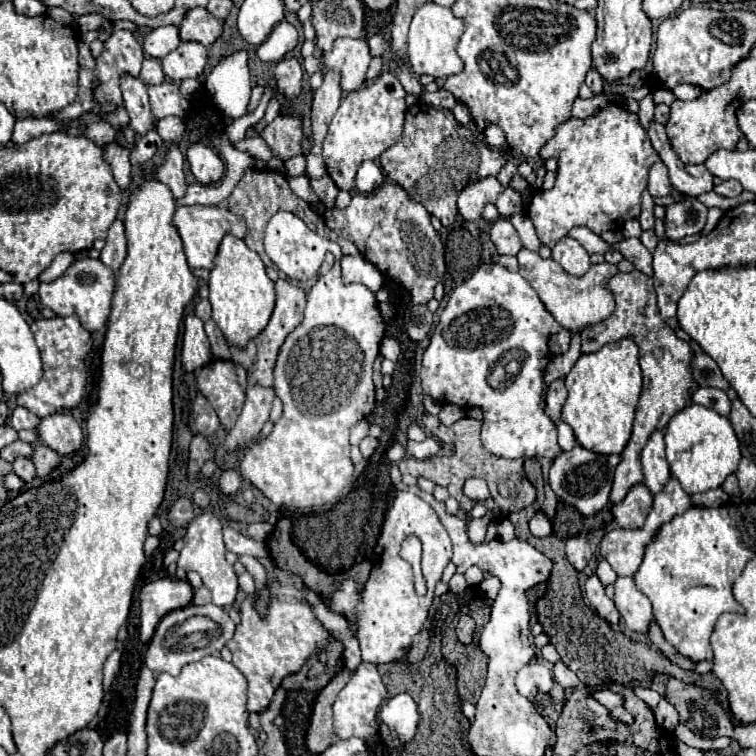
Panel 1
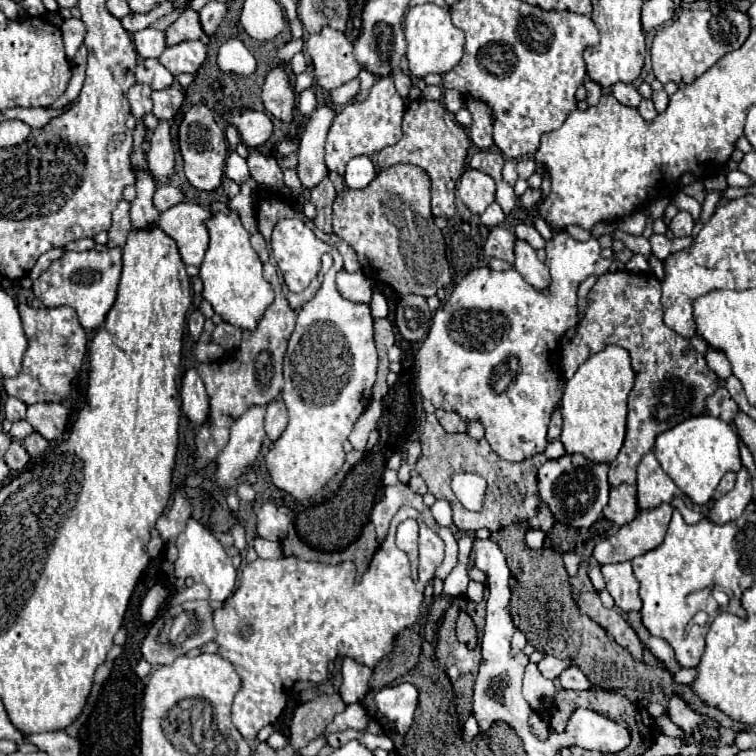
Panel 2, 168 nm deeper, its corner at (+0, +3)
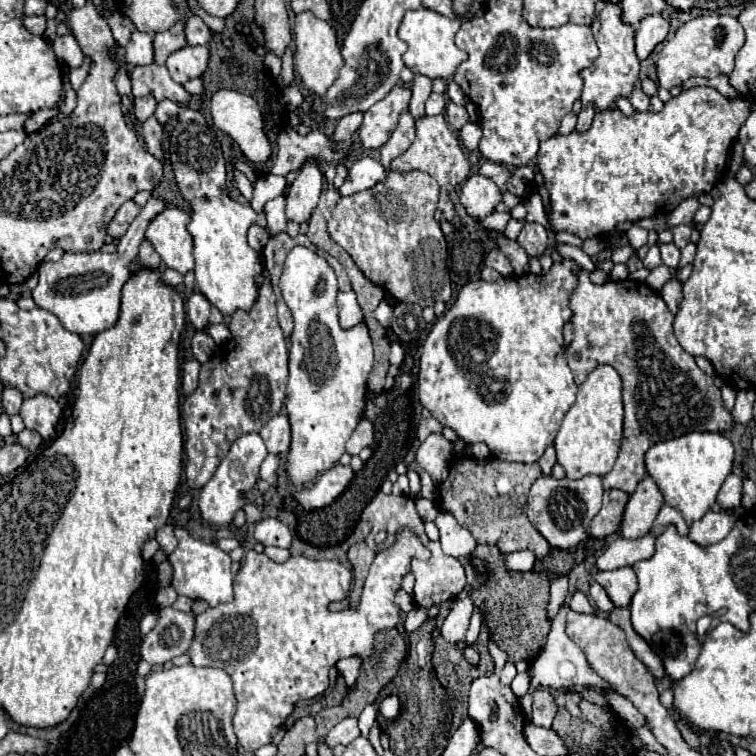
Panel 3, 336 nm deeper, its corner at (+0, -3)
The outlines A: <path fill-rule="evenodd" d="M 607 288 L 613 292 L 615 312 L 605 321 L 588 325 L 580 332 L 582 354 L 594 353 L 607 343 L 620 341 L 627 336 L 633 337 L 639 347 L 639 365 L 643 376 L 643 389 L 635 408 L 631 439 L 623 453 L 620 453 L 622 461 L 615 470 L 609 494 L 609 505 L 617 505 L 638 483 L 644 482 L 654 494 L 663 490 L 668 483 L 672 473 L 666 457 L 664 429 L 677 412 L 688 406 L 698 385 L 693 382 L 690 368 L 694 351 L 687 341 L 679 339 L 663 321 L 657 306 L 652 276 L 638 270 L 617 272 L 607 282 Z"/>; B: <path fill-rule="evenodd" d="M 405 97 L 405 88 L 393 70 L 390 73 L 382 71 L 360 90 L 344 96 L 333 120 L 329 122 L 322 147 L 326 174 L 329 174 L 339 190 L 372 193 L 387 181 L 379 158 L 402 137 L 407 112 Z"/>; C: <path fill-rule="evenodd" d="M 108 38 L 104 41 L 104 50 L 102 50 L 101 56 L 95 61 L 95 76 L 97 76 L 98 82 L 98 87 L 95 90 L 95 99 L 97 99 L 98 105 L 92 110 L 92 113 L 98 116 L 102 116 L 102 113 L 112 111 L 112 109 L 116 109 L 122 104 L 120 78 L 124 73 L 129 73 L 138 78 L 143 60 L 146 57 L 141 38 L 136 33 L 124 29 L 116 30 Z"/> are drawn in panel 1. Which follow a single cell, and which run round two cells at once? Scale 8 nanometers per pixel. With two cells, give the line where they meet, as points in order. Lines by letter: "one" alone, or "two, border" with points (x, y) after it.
A: two, border (663, 430), (657, 428), (648, 437), (647, 442), (640, 451), (641, 472), (644, 481)
B: two, border (378, 161), (367, 159), (356, 170), (355, 190)
C: one

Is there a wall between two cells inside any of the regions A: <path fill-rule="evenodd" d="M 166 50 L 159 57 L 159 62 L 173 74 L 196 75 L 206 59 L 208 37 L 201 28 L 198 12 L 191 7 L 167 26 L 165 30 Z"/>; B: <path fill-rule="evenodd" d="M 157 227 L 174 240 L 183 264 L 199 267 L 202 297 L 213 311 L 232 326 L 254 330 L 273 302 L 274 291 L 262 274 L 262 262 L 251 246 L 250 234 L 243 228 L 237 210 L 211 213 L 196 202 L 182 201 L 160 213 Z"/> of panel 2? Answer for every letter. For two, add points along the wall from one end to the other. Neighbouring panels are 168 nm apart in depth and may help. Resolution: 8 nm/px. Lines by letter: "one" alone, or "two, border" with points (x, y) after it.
A: two, border (205, 43), (200, 39), (193, 39), (180, 41), (166, 47)
B: two, border (212, 213), (204, 222), (208, 233), (208, 243), (199, 267)

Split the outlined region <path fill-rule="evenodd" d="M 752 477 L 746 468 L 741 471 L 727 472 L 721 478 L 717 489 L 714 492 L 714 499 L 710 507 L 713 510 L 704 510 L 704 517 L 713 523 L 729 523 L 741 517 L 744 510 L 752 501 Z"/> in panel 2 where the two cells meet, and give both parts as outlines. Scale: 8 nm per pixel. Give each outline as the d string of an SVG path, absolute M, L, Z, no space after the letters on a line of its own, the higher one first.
M746 468L738 471L736 484L733 490L728 494L720 496L719 499L713 499L710 507L713 510L704 510L704 517L713 521L713 523L729 523L734 519L741 517L744 510L752 501L752 477Z
M727 472L723 478L721 478L717 489L714 492L714 499L719 499L720 496L728 494L733 490L736 484L737 473L736 472Z

